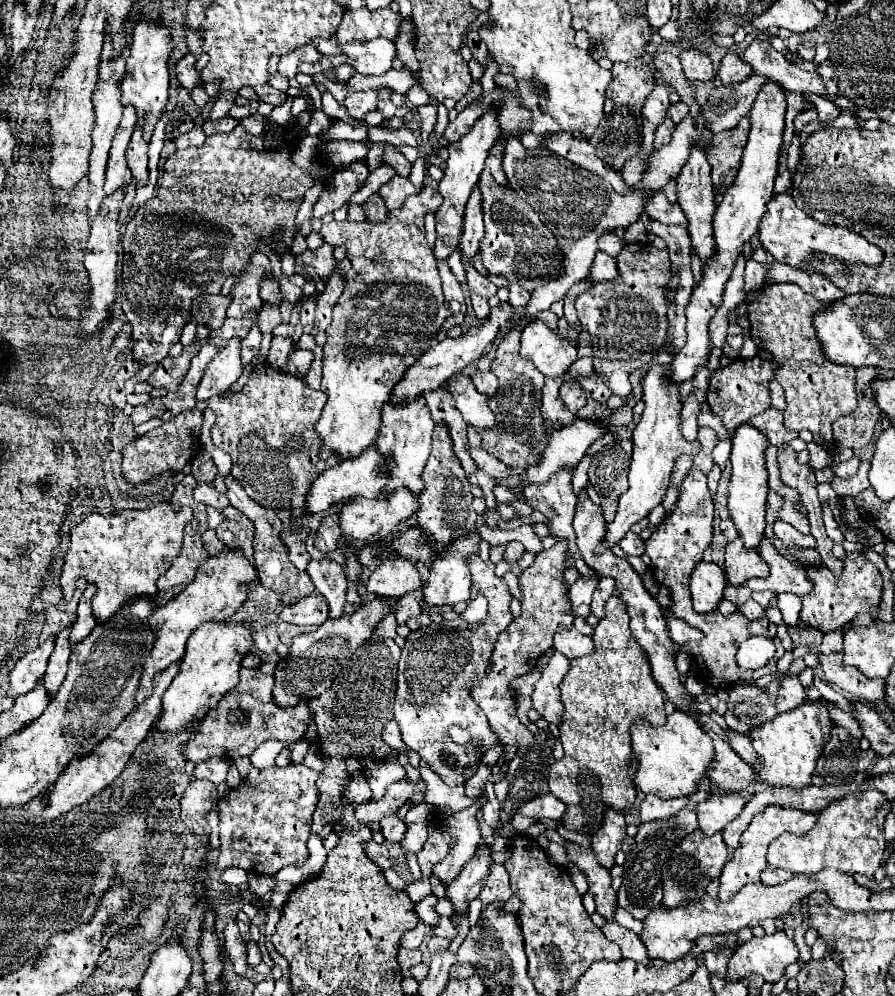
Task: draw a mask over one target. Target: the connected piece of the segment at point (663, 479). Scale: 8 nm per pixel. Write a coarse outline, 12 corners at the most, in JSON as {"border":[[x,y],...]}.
{"border":[[671,366],[643,376],[629,490],[597,554],[661,504],[673,462],[695,456]]}

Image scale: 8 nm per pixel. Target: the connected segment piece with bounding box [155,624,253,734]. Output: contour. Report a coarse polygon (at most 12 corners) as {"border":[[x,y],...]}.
{"border":[[201,624],[155,730],[177,734],[239,682],[251,628]]}

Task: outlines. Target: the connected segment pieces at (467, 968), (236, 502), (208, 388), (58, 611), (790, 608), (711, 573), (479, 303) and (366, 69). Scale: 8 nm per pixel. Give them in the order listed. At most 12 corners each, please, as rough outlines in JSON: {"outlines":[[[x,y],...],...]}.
{"outlines":[[[455,964],[451,968],[451,979],[473,976],[471,964]],[[229,476],[227,498],[255,526],[259,582],[299,600],[317,594],[279,538],[275,510]],[[241,340],[205,368],[197,400],[221,396],[241,376]],[[85,580],[69,602],[45,610],[41,640],[57,636],[75,622]],[[779,594],[777,608],[787,626],[799,622],[801,598]],[[701,560],[691,572],[693,610],[717,610],[727,586],[715,562]],[[471,294],[471,306],[479,320],[489,318],[487,298]],[[385,38],[339,44],[311,40],[323,56],[347,56],[359,74],[391,70],[395,44]]]}

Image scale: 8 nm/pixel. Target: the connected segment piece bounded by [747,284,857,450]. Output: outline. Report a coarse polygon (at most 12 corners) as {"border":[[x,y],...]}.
{"border":[[797,284],[747,294],[749,334],[781,364],[785,428],[835,448],[855,368],[821,352],[825,302]]}

